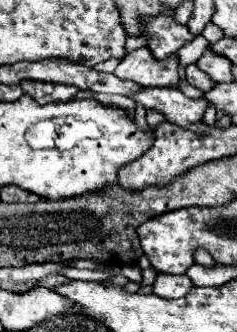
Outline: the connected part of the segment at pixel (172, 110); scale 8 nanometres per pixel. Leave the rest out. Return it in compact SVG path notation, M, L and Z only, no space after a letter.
M140 88L130 98L142 104L146 110L156 110L164 114L168 122L174 122L182 128L188 128L192 122L202 120L208 106L204 98L190 100L178 88Z

